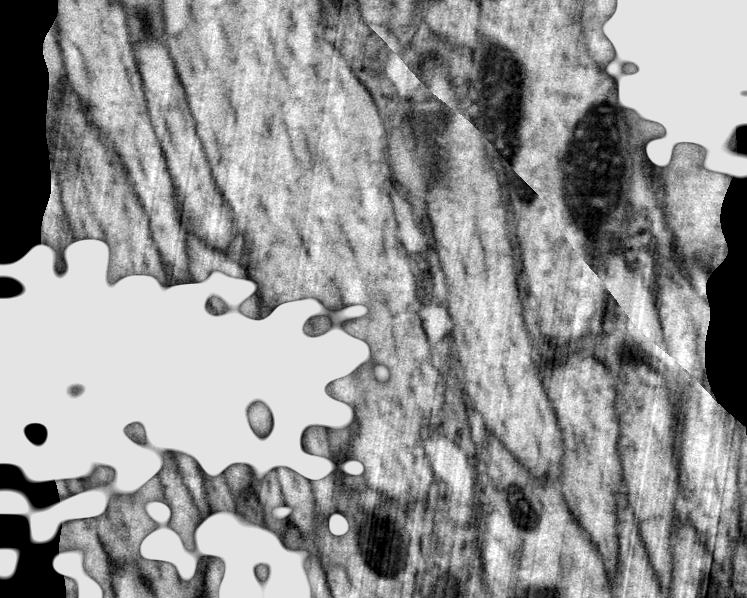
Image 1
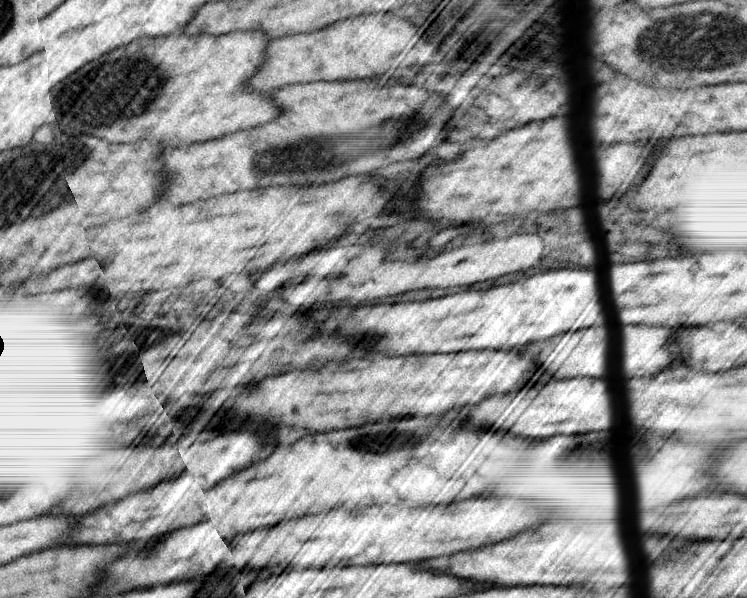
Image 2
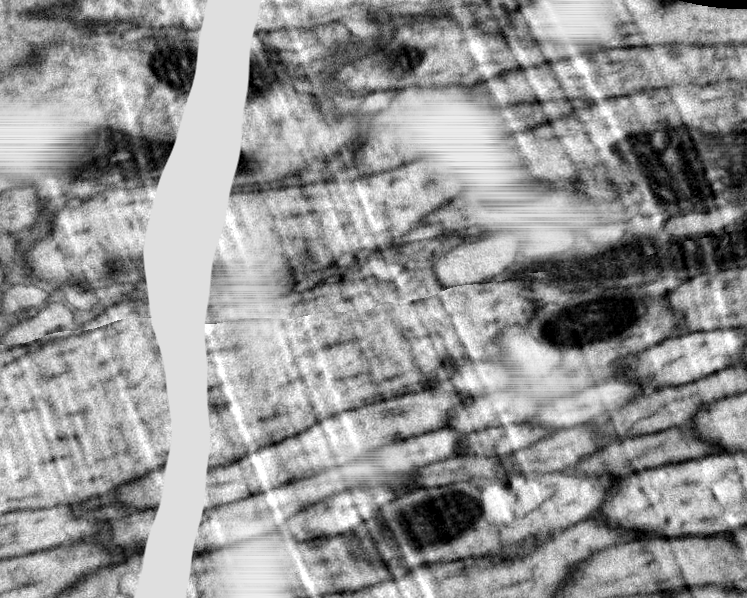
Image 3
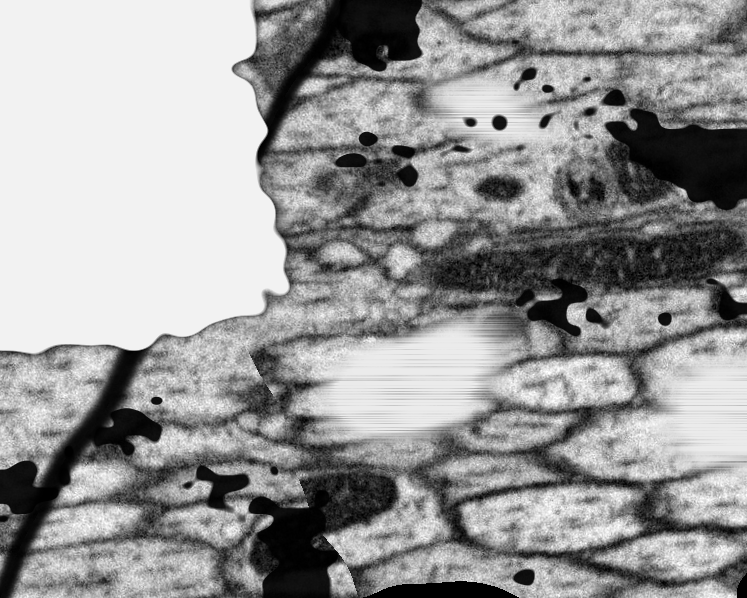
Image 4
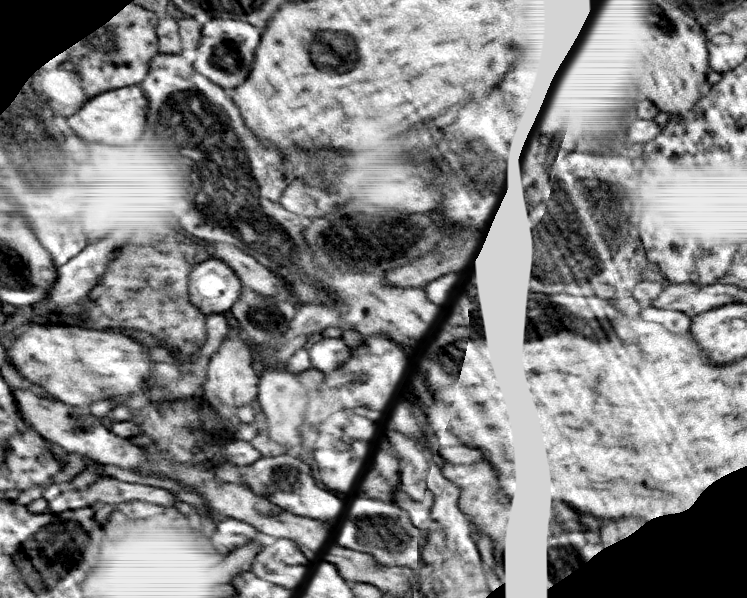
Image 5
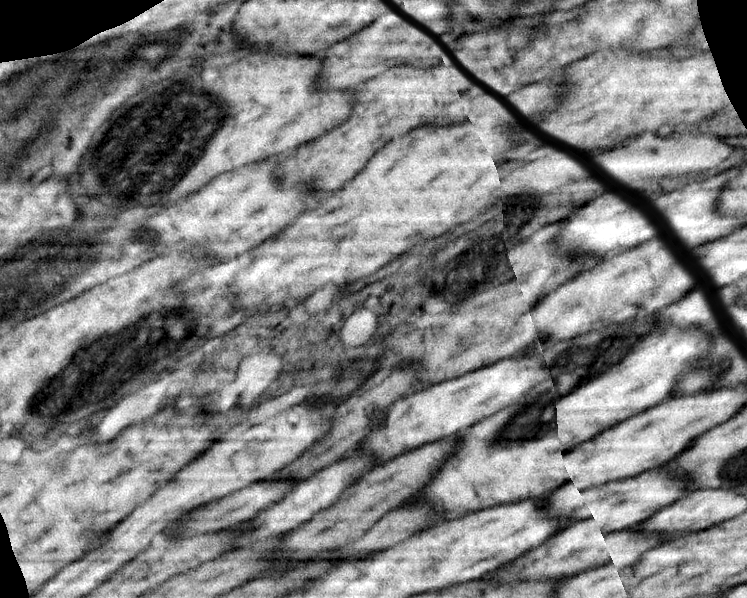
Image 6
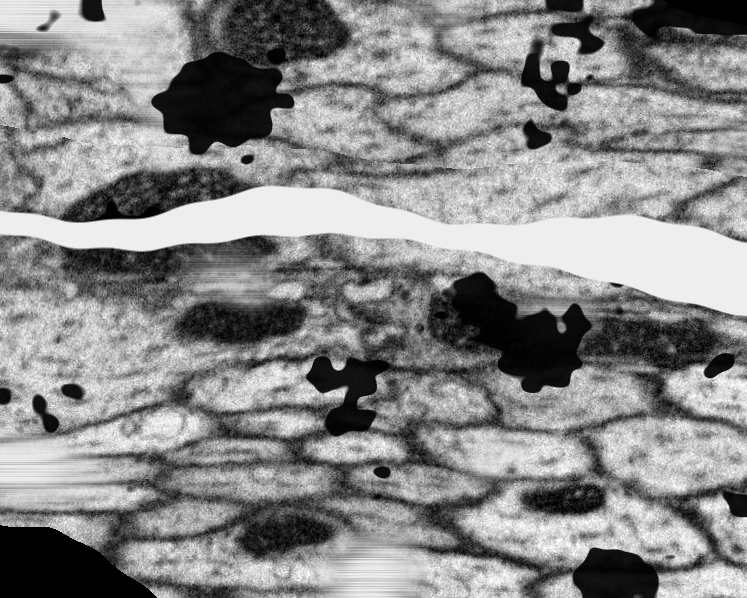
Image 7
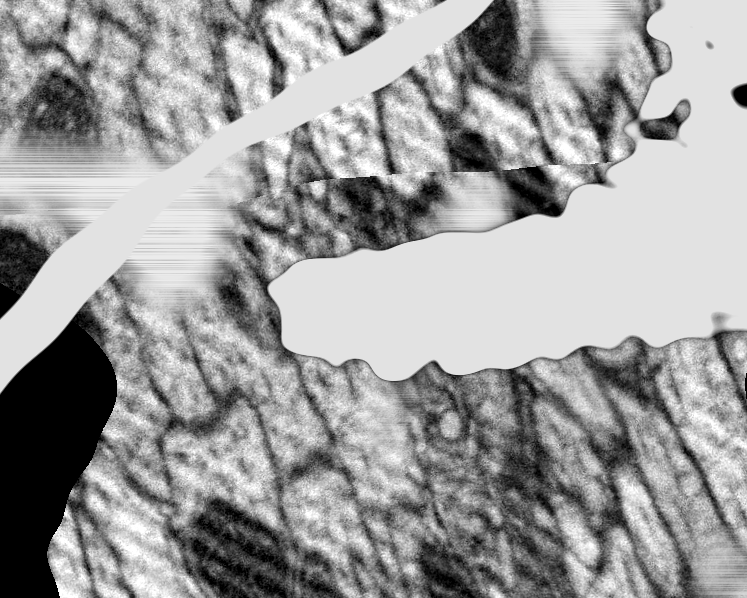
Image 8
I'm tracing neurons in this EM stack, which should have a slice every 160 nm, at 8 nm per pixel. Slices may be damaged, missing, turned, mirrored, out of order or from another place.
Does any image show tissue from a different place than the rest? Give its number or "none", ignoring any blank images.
5

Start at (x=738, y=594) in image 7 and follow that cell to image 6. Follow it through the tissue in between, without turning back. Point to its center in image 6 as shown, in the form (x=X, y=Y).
(x=643, y=443)

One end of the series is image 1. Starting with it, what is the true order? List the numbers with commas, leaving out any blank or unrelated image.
1, 3, 4, 7, 6, 8, 2

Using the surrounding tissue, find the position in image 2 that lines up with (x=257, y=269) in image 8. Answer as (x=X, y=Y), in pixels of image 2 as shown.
(x=457, y=149)

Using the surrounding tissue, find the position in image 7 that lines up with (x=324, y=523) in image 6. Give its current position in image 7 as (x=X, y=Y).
(x=244, y=474)

